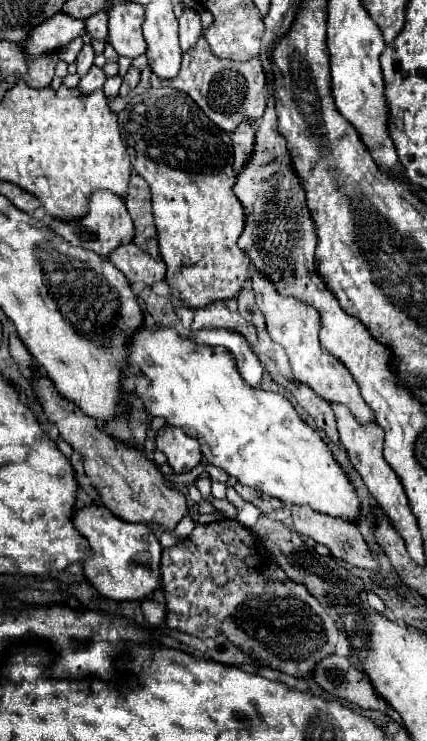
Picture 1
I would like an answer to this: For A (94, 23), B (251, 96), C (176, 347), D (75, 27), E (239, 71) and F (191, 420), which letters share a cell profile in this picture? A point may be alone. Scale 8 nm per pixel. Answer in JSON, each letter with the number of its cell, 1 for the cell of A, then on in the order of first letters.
{"A":1,"B":2,"C":3,"D":4,"E":2,"F":3}

